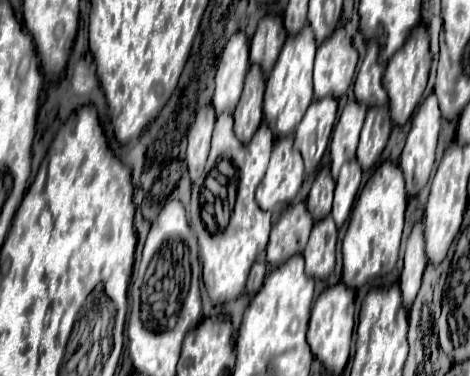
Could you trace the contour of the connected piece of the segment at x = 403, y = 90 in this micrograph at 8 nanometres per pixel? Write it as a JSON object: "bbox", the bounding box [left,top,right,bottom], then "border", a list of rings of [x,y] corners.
{"bbox":[384,26,430,126],"border":[[[424,26],[414,28],[414,34],[410,34],[406,46],[394,54],[394,58],[388,62],[388,68],[384,72],[384,86],[390,96],[390,118],[394,124],[404,126],[416,106],[422,100],[422,94],[426,90],[426,80],[428,80],[428,70],[430,70],[430,38],[428,30]]]}

